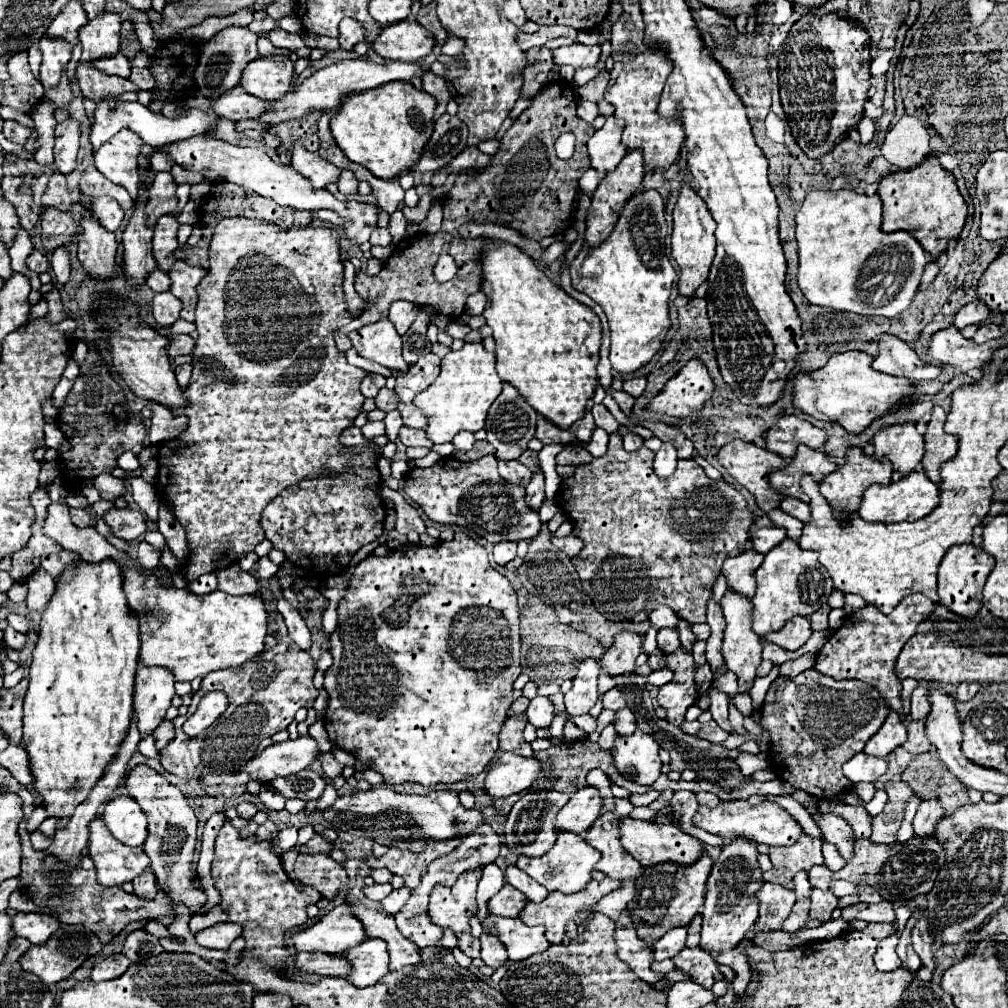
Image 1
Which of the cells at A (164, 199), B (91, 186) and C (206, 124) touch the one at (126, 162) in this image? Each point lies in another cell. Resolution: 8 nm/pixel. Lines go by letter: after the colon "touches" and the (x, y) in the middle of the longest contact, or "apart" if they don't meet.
A: touches (152, 181)
B: touches (114, 182)
C: touches (133, 132)

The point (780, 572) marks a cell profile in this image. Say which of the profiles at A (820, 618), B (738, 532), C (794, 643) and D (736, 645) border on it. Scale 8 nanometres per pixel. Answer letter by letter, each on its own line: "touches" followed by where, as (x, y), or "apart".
A: touches (817, 609)
B: apart
C: touches (786, 624)
D: touches (752, 621)

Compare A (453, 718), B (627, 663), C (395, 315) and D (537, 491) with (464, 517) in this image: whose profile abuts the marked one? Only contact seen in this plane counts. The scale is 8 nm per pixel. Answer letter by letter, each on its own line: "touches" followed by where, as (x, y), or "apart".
A: touches (467, 531)
B: apart
C: apart
D: touches (527, 503)

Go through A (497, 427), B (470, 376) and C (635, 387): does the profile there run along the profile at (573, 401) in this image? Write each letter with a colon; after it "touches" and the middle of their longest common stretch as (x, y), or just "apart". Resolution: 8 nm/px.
A: touches (522, 398)
B: touches (496, 370)
C: apart

